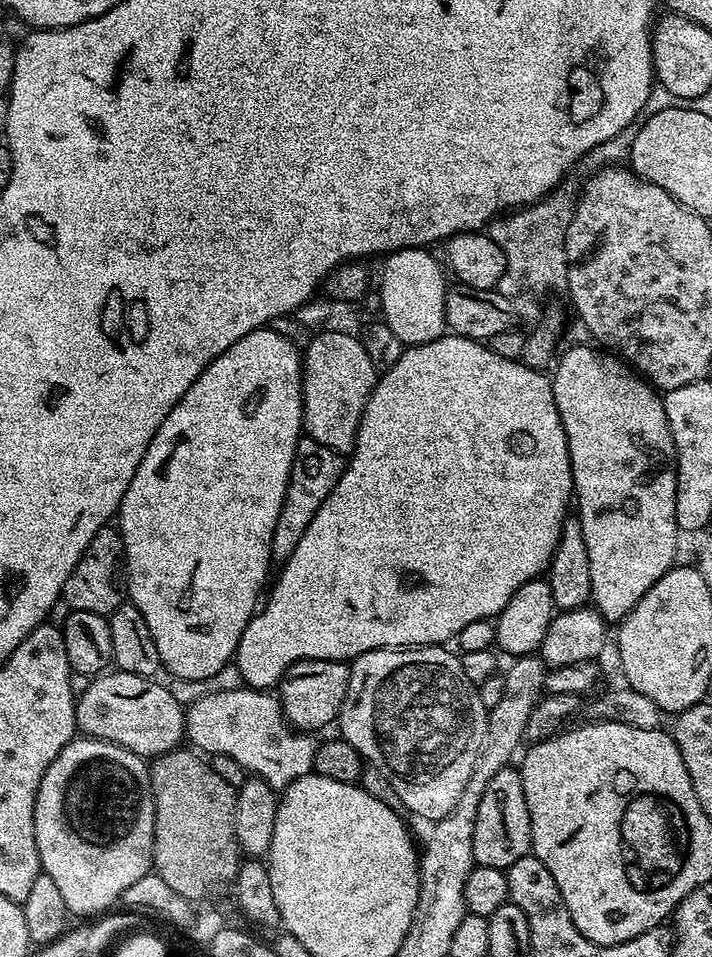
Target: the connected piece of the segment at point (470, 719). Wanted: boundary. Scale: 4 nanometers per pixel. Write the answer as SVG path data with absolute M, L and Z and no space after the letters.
M413 646L363 652L351 661L346 698L338 717L342 739L350 742L365 762L390 778L392 789L405 809L408 807L427 822L441 820L450 814L458 798L462 798L488 721L488 709L482 706L477 685L462 674L460 656L448 650L444 646Z

